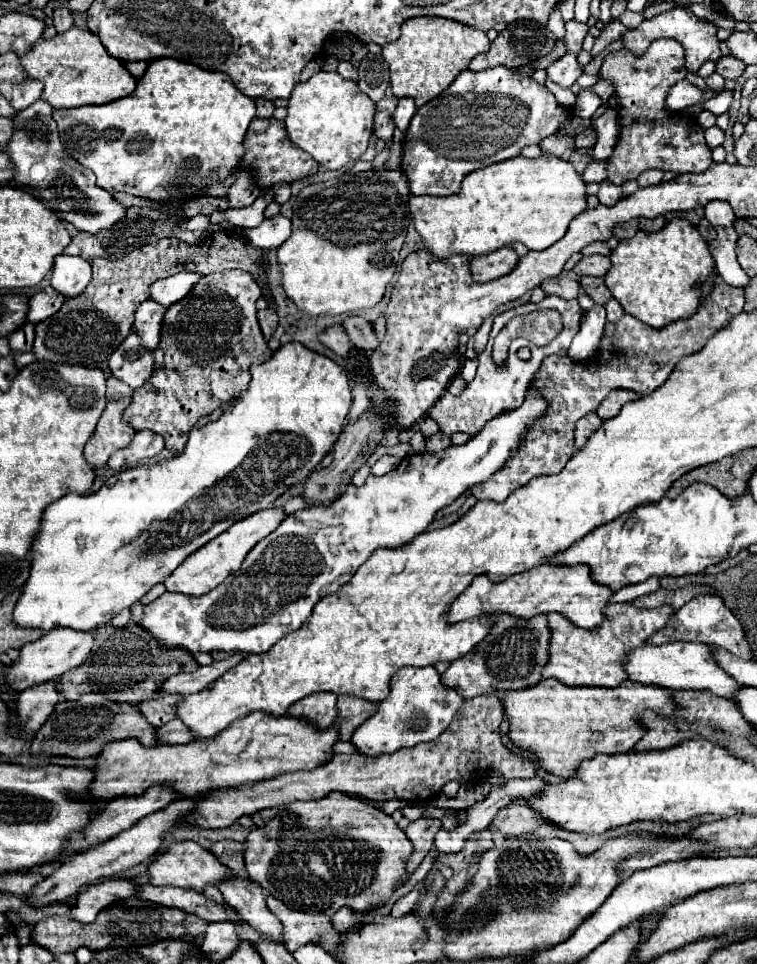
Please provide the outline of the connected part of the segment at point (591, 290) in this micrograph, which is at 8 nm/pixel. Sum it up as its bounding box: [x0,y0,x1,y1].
[578,277,612,305]

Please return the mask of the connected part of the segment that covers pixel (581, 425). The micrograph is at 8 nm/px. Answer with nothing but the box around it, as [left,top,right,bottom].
[574,413,602,447]

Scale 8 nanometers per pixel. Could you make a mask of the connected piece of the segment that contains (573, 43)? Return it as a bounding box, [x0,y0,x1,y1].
[564,16,598,55]

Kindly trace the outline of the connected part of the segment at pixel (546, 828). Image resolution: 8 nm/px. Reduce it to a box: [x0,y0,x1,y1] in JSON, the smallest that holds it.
[492,803,564,839]

